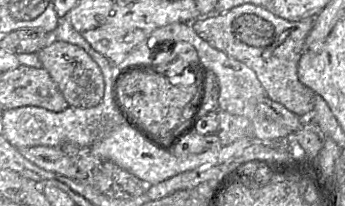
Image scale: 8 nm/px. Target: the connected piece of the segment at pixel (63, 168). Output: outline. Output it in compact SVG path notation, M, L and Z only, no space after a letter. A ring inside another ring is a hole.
M34 146L17 149L23 157L46 171L80 180L78 167L59 147Z

